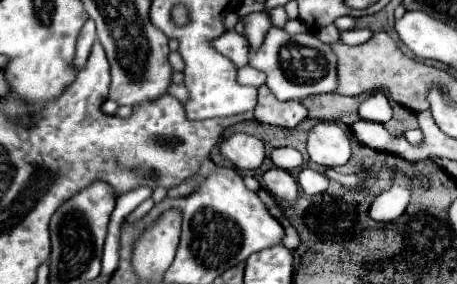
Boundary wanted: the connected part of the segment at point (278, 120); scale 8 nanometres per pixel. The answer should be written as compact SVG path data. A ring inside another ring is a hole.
M262 85L258 89L258 105L254 109L256 121L294 129L308 117L308 109L300 101L278 101L272 91Z

